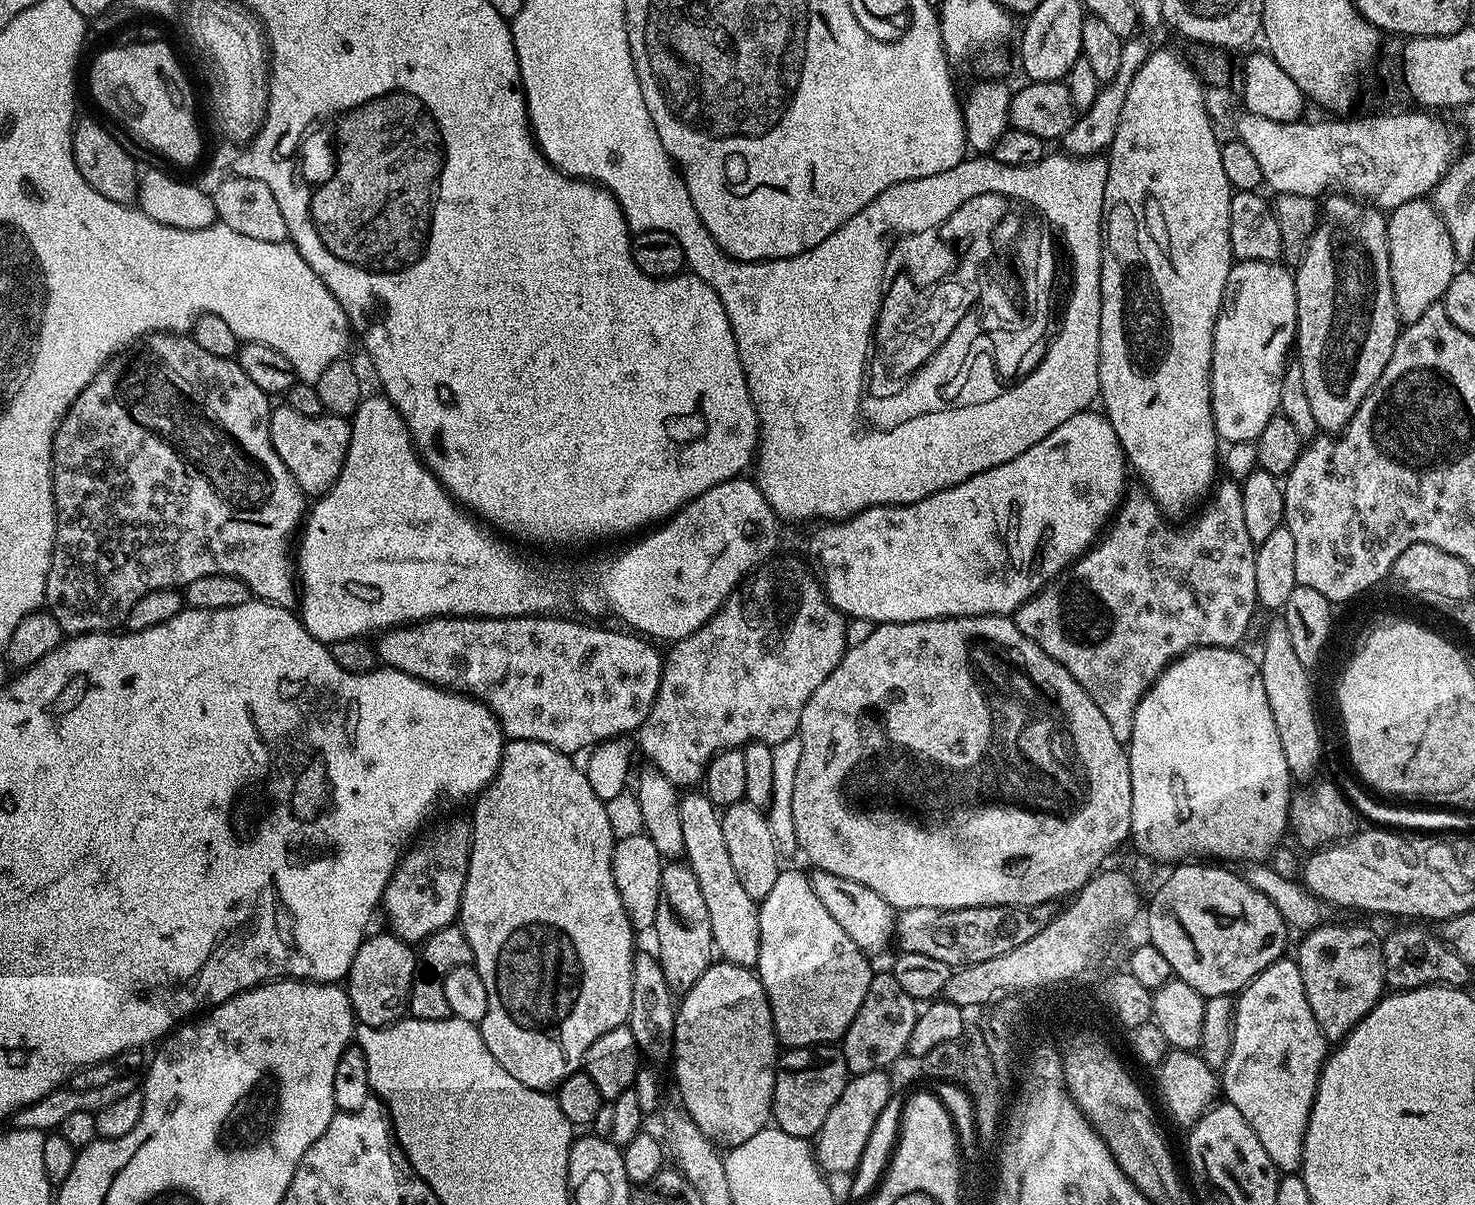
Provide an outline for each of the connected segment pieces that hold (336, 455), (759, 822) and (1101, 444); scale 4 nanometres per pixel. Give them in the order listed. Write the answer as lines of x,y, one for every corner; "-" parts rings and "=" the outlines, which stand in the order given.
285,402
279,406
273,407
270,414
270,442
305,497
319,498
331,488
342,470
352,425
342,416
307,416
=
743,799
723,809
720,821
722,835
726,837
726,846
730,849
730,863
733,864
738,879
742,881
746,894
750,894
750,898
758,902
764,900
782,870
782,857
774,846
774,834
770,834
767,815
755,808
749,800
=
1096,410
1079,412
1074,414
1074,418
1066,418
1066,422
1062,422
1062,426
1058,426
1058,430
1054,430
1050,434
1046,434
1046,438
1042,438
1042,442
1038,442
1038,446
1030,446
1030,450
1026,450
1022,454
1018,454
1018,458
1014,458
1010,462
1002,462
1002,466
994,466
990,470
986,470
982,474
974,474
974,478
966,478
966,482
962,482
958,486
950,486
941,492
930,494
926,498
922,498
913,504
879,504
873,508
867,508
857,514
857,516
849,516
847,520
839,522
824,522
819,525
820,528
808,540
808,552
812,555
812,560
816,563
814,567
815,575
820,581
821,588
839,612
843,612
845,617
854,619
870,619
878,624
905,624
906,622
914,622
915,620
938,620
941,616
1006,616
1015,613
1017,608
1021,608
1027,600
1031,600
1036,593
1041,592
1051,580
1057,579
1071,564
1080,556
1084,555
1093,544
1096,543
1098,537
1103,533
1106,525
1116,515
1116,510
1120,506
1120,501
1126,495
1126,487
1124,488
1124,468
1126,472
1126,461
1124,451
1118,442
1118,434
1114,434
1114,426
1110,426
1108,417

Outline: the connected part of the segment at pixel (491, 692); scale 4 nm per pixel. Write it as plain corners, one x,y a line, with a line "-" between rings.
553,614
550,616
511,616
510,618
490,618
489,616
439,616
433,620
422,620
418,624
406,624
402,628
389,628
387,632
379,637
380,644
378,643
378,656
381,661
389,668
397,668
406,674
410,674
419,680
425,680
428,684
438,684
449,690
465,693
477,700
480,700
486,707
488,707
494,715
496,720
500,723
500,729
504,732
508,740
529,740
530,742
542,742
546,746
550,746
559,752
567,752
569,754
577,754
576,752
583,753
585,750
591,750
598,744
603,744
606,740
615,740
617,738
627,737
627,732
635,733
646,722
646,718
650,714
650,710
654,706
654,700
658,694
660,686
660,679
664,673
664,662
662,659
662,652
659,652
655,643
649,642
643,635
633,634
628,630
620,630
624,632
611,632
608,628
595,628
595,623
584,622
588,624
579,624
579,619
576,618
561,618
559,615

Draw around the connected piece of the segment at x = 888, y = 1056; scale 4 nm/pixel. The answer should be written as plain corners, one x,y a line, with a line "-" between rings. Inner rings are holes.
877,971
866,990
866,998
862,998
862,1006
854,1022
850,1022
842,1038
842,1051
849,1073
856,1076
891,1069
897,1058
908,1051
910,1033
914,1030
917,1015
918,1001
898,986
898,978
894,978
891,971

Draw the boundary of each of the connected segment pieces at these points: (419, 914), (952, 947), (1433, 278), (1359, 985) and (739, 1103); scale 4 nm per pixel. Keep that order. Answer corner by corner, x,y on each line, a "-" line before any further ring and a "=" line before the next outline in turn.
467,819
452,820
441,828
436,828
429,834
428,840
413,843
400,857
400,864
394,874
388,879
384,891
382,912
388,915
387,927
393,936
407,940
409,944
419,945
430,934
442,930
446,926
456,924
460,914
462,890
466,886
468,859
472,849
472,825
=
1055,903
1035,904
1033,908
906,908
896,917
894,944
900,952
930,954
930,958
938,958
938,962
946,962
949,968
957,970
997,958
1029,941
1047,926
1057,913
=
1431,199
1402,202
1402,206
1387,213
1386,219
1394,306
1401,325
1407,326
1418,322
1418,318
1422,318
1430,306
1443,301
1448,283
1456,277
1458,257
1450,230
1446,230
1446,222
1442,222
=
1329,922
1299,937
1300,949
1294,953
1296,965
1302,974
1302,986
1306,990
1306,1002
1310,1002
1310,1010
1314,1010
1314,1022
1318,1022
1318,1030
1330,1042
1345,1040
1352,1033
1354,1026
1370,1010
1374,1010
1376,1003
1382,999
1386,992
1384,983
1384,959
1382,946
1384,941
1381,933
1367,928
1364,924
1335,924
=
713,962
683,993
676,1010
670,1064
676,1067
679,1103
690,1114
694,1126
721,1149
727,1150
754,1138
772,1120
772,1095
778,1067
778,1041
772,1025
772,1011
759,975
751,968
727,962

